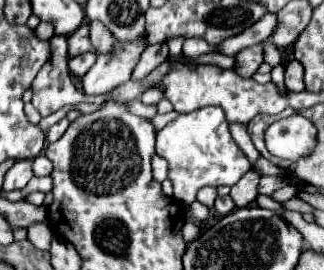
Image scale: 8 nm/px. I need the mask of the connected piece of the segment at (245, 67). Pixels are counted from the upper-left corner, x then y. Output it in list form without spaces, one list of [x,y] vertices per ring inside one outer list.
[[[249,46],[245,50],[241,50],[237,56],[235,56],[235,72],[241,76],[241,78],[251,78],[259,64],[263,62],[263,50],[261,46]]]

